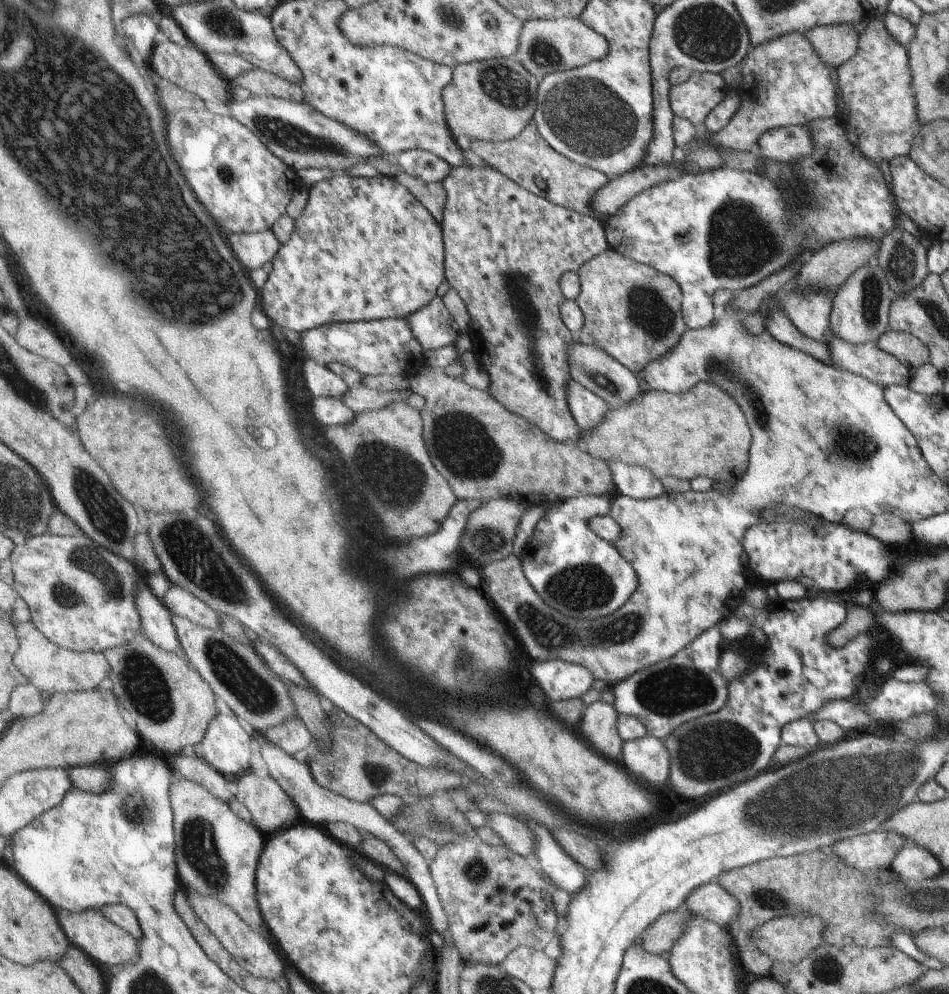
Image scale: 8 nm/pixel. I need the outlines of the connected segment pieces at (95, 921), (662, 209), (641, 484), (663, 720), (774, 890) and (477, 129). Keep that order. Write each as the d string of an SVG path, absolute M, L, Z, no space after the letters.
M59 909L57 913L71 944L83 949L102 967L119 967L134 963L138 959L138 940L127 929L110 921L98 909L89 909L79 914Z
M835 116L817 117L813 120L809 119L804 122L804 128L808 129L808 134L812 137L812 151L807 156L803 155L793 159L790 164L792 172L798 177L801 183L801 186L798 186L798 188L803 189L798 193L794 191L792 186L781 186L778 180L771 180L765 175L739 171L730 169L729 167L717 168L703 172L703 174L681 174L667 181L657 182L655 185L647 188L647 190L639 191L639 194L633 195L633 198L624 202L613 214L606 216L605 220L601 221L609 249L616 249L616 251L623 256L629 257L634 261L640 261L641 264L652 266L659 272L667 273L680 285L681 292L683 292L680 300L680 311L687 330L692 331L693 329L709 327L714 322L716 308L711 305L711 293L717 287L728 287L731 288L733 292L739 292L739 290L745 287L752 287L756 285L760 279L765 278L765 276L769 276L769 274L775 271L789 267L800 255L801 262L803 262L807 254L813 254L829 243L852 241L853 239L866 239L869 242L879 241L883 235L887 234L889 231L893 231L895 228L901 228L909 234L927 240L927 236L925 236L922 232L922 228L918 224L915 224L903 211L896 211L898 206L896 205L894 194L889 186L887 186L887 182L883 179L879 167L867 155L864 155L864 152L859 147L853 146L853 144L848 141L853 139L848 138L849 136L846 135L845 130L835 120Z
M617 460L605 464L611 472L619 494L637 499L657 498L663 494L659 478L646 468L626 465Z
M715 623L669 658L651 663L610 686L614 711L618 715L635 717L646 728L647 735L658 739L682 722L714 713L724 705L728 695L719 668L723 647L719 624Z
M822 846L820 849L811 850L805 853L799 853L789 856L776 856L774 858L765 858L748 864L731 868L728 871L721 871L716 876L715 881L728 895L734 899L736 907L734 912L734 922L730 927L734 930L734 940L737 945L737 953L742 965L747 970L751 978L767 977L770 974L770 964L772 960L765 954L761 953L756 947L753 932L762 924L766 923L773 917L783 915L802 916L806 913L820 916L824 920L823 944L831 947L869 947L887 946L888 939L894 932L907 932L902 929L896 929L887 921L881 921L878 917L869 918L866 913L872 908L872 897L867 895L866 890L870 886L877 886L879 882L886 883L894 877L895 872L887 869L869 869L865 872L859 872L852 866L843 864L836 856L828 856L830 846Z
M513 57L483 59L452 67L452 78L443 88L445 122L457 146L469 152L471 139L504 141L516 137L530 122L535 104L533 75Z

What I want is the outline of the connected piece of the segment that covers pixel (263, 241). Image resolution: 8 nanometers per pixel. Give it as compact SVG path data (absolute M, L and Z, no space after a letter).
M272 228L265 232L233 234L233 250L249 270L261 268L265 262L273 262L281 245Z

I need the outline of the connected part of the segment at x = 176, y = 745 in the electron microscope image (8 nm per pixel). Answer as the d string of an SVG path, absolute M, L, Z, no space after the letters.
M145 634L131 644L104 653L112 668L112 689L134 718L136 730L145 742L167 756L175 756L192 750L205 738L208 726L219 714L217 696L185 656L161 650Z

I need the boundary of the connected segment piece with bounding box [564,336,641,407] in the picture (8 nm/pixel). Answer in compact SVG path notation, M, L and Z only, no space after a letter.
M573 336L573 340L568 342L564 357L571 381L581 383L583 388L589 389L595 396L600 397L609 405L612 404L613 407L627 402L641 392L630 370L595 345L586 345Z

